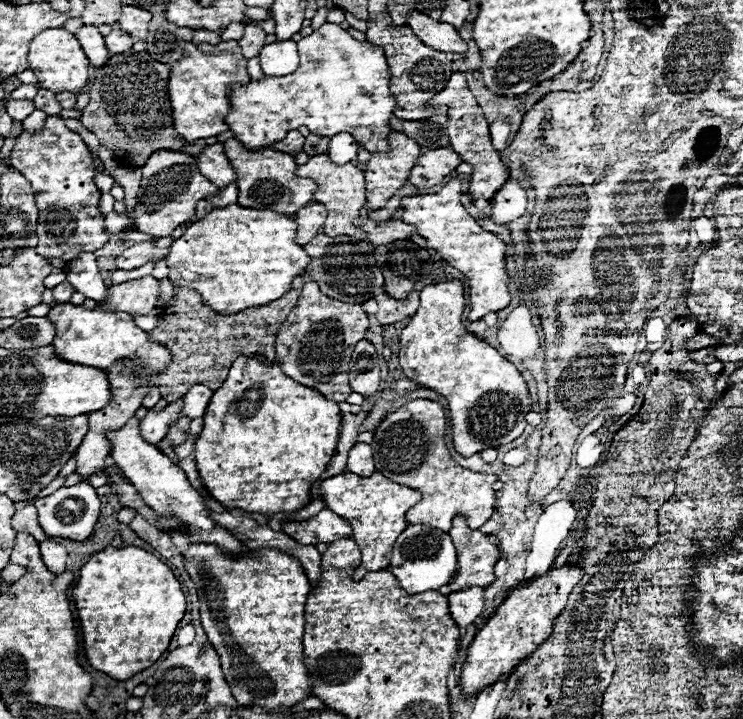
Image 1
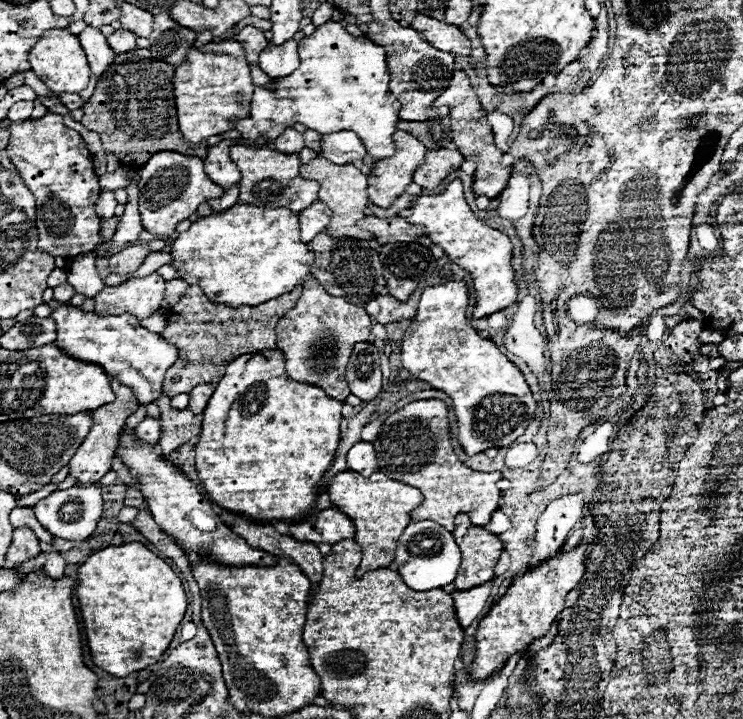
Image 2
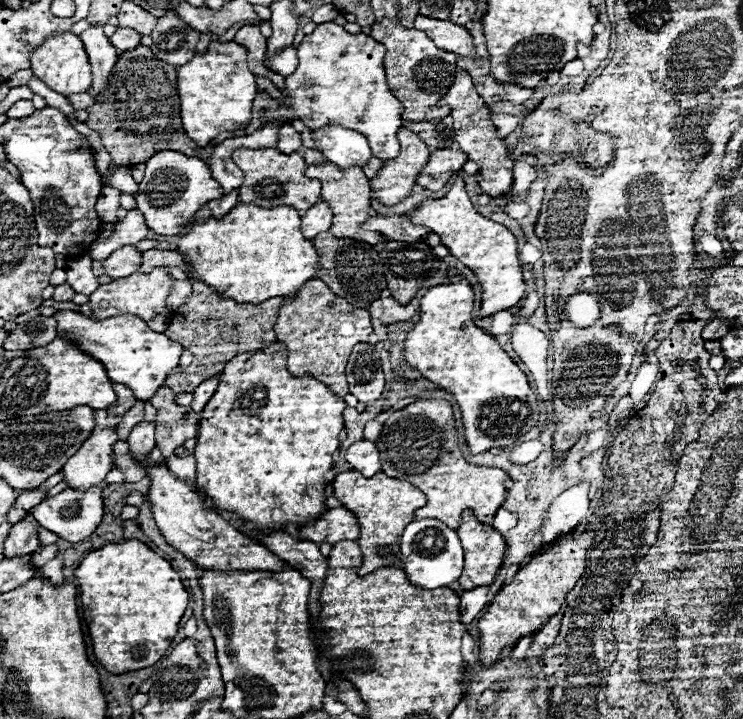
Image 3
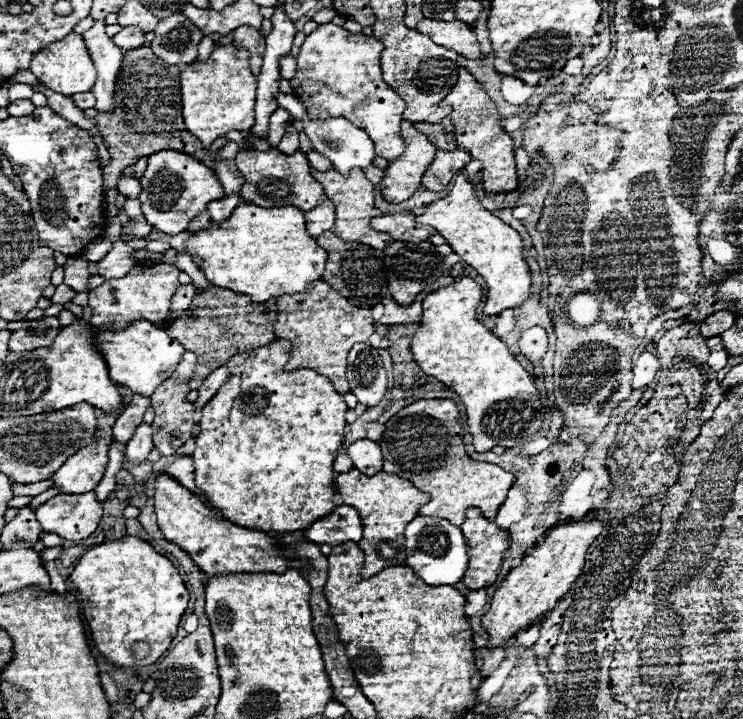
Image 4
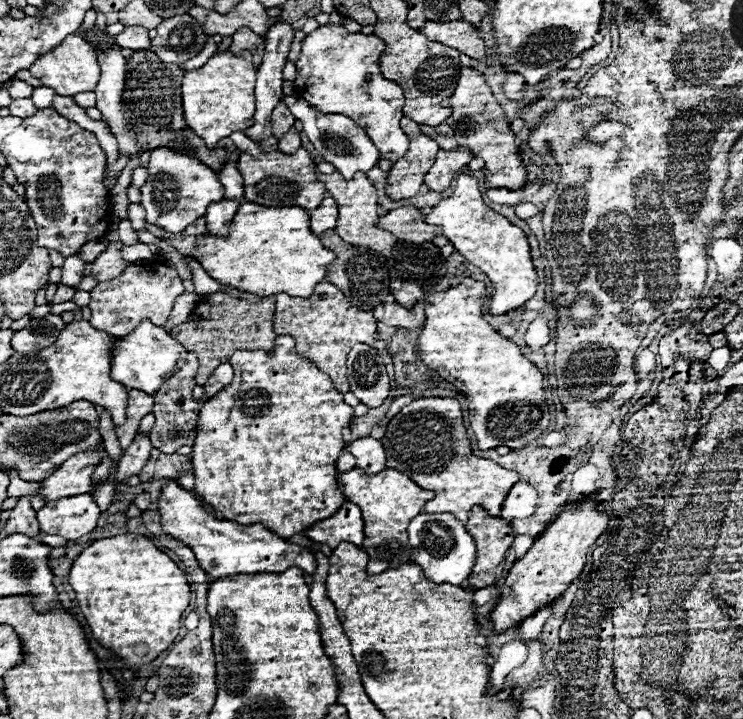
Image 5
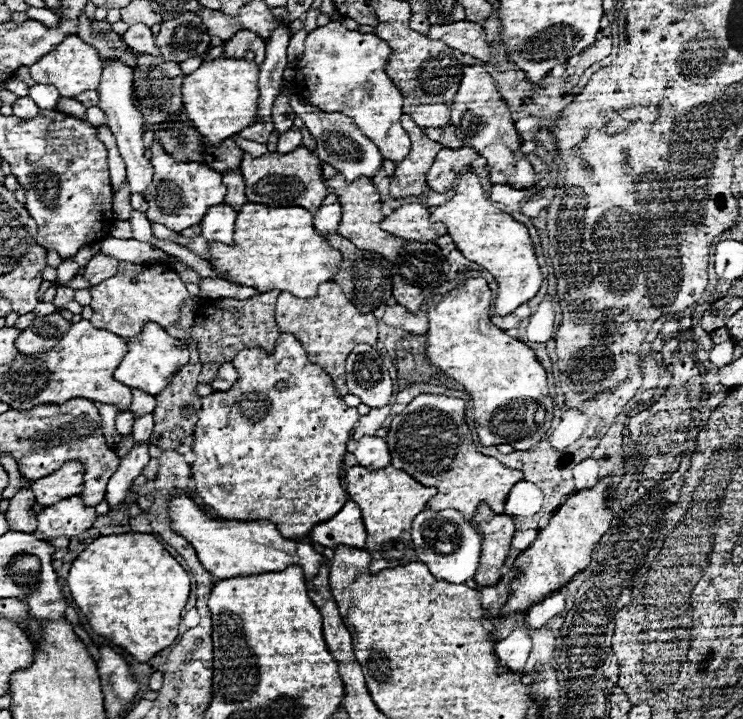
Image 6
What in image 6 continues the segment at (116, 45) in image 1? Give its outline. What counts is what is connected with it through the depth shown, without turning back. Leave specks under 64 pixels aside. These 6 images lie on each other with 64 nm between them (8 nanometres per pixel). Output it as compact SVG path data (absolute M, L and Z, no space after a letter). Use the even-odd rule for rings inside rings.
M134 24L128 28L126 34L122 34L122 40L138 54L150 54L154 58L162 58L160 48L154 42L154 34L150 30L150 26L146 24Z

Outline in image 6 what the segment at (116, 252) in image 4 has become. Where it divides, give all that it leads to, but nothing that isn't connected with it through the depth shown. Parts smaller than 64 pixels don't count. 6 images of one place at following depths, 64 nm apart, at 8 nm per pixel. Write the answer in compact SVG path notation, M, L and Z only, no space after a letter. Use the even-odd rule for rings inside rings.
M96 254L84 268L82 278L90 282L90 286L96 286L98 282L112 278L112 274L118 272L118 260L106 254Z

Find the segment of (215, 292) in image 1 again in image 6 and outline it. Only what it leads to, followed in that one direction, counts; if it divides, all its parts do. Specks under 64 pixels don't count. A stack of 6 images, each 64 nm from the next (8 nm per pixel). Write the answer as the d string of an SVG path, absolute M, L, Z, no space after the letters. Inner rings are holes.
M248 202L236 218L234 246L210 242L210 264L216 272L228 274L240 286L252 286L260 292L290 292L296 298L314 298L318 286L330 282L340 270L342 254L328 246L312 220L312 212L300 206L274 208Z

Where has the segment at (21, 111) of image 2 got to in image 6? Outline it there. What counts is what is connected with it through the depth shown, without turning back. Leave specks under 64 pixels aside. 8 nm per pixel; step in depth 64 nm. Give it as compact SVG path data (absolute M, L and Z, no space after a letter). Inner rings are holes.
M30 96L18 98L12 106L14 106L14 116L24 118L24 120L30 120L30 118L34 118L40 112L40 108L36 106L36 102Z

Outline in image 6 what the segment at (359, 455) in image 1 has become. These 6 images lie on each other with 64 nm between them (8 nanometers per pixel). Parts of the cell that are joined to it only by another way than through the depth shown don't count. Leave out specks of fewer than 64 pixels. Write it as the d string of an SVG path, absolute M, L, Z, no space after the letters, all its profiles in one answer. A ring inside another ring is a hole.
M364 436L358 440L358 446L354 450L354 456L360 466L366 466L368 470L380 470L390 466L390 452L384 438L378 436Z

